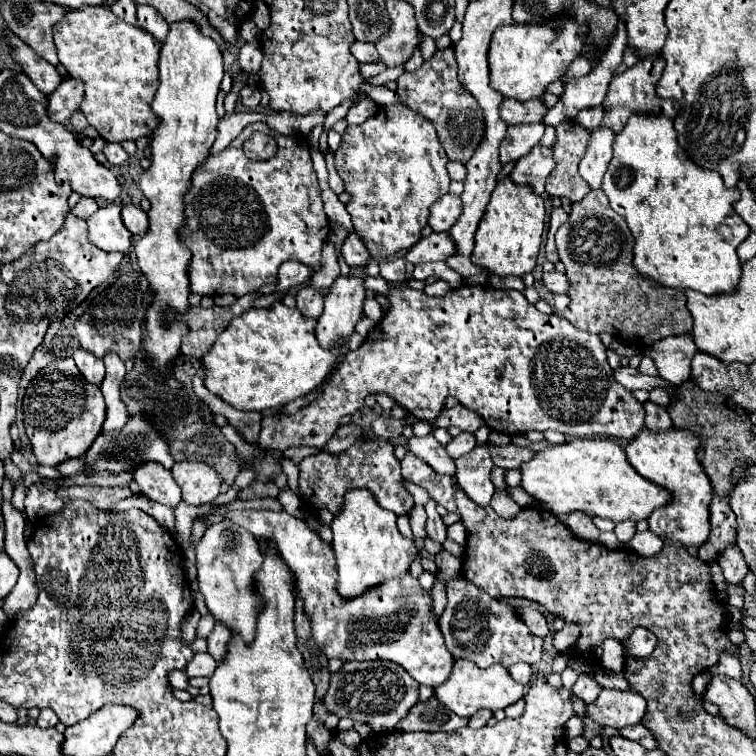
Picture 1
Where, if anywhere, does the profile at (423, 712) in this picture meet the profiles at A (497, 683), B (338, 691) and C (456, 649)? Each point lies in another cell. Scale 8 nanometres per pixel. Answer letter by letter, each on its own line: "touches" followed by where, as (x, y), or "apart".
A: touches (449, 709)
B: touches (406, 716)
C: apart

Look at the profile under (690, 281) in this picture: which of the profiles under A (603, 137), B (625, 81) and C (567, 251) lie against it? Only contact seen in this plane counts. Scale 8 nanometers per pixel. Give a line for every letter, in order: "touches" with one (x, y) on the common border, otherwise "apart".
A: touches (609, 161)
B: touches (642, 112)
C: touches (634, 245)

